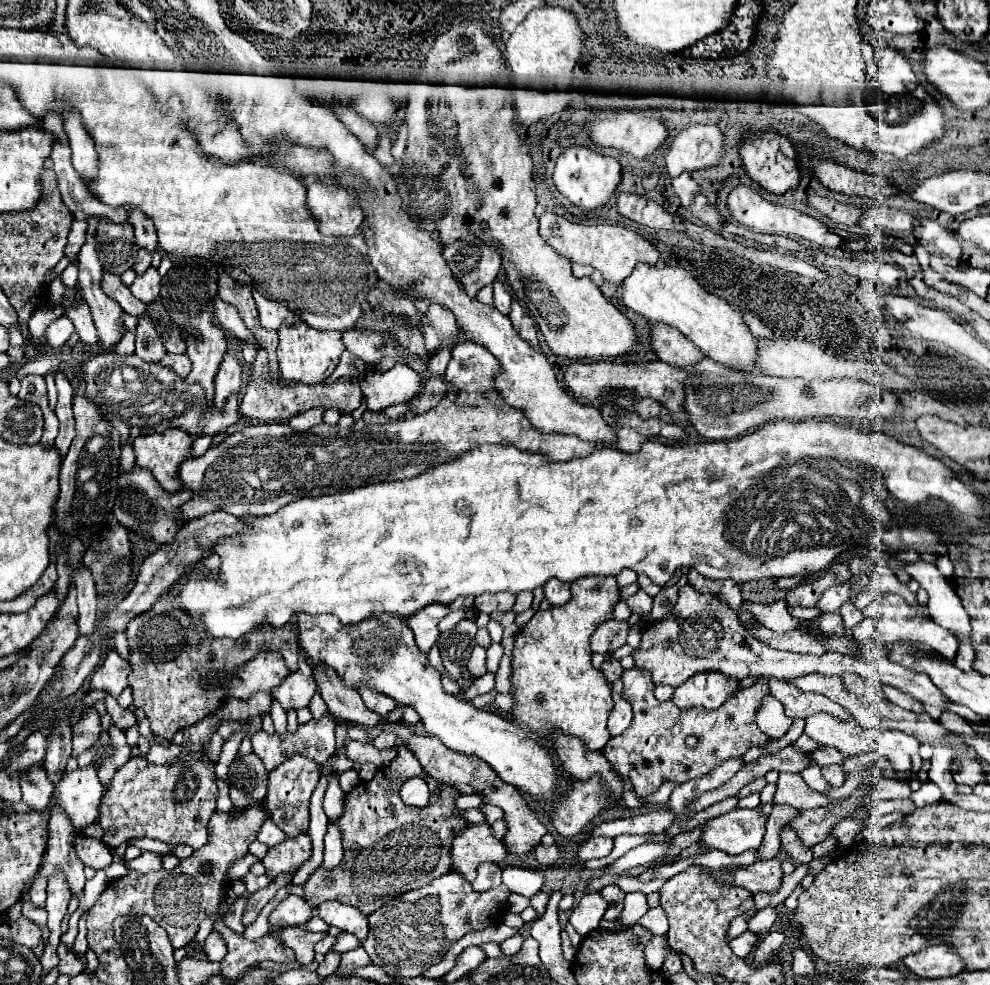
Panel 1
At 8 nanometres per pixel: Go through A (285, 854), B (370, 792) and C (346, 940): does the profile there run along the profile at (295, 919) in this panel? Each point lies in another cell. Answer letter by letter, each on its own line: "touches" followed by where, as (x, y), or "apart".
A: apart
B: touches (309, 903)
C: apart

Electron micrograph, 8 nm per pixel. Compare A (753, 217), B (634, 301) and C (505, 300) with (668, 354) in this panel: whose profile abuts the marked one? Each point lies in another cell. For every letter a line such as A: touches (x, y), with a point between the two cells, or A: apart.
A: apart
B: touches (684, 335)
C: apart

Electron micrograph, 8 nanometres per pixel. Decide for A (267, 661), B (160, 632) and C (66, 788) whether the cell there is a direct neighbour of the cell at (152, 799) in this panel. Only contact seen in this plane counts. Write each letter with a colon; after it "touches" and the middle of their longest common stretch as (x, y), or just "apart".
A: touches (250, 696)
B: touches (208, 715)
C: touches (99, 801)

